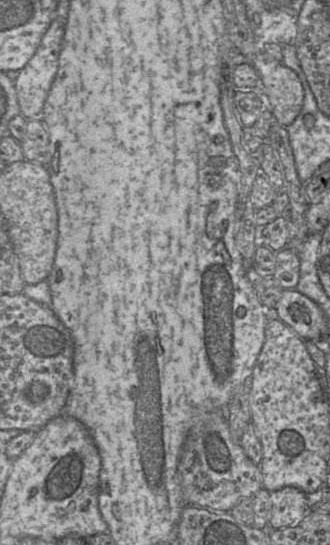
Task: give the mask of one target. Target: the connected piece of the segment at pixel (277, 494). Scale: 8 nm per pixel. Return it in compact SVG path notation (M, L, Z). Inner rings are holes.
M293 486L270 492L270 527L282 529L299 522L309 511L307 494Z

